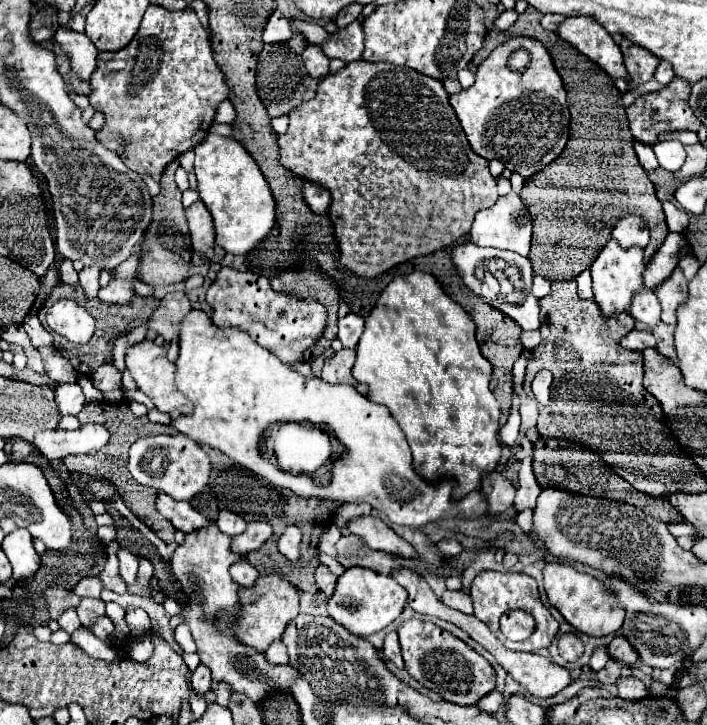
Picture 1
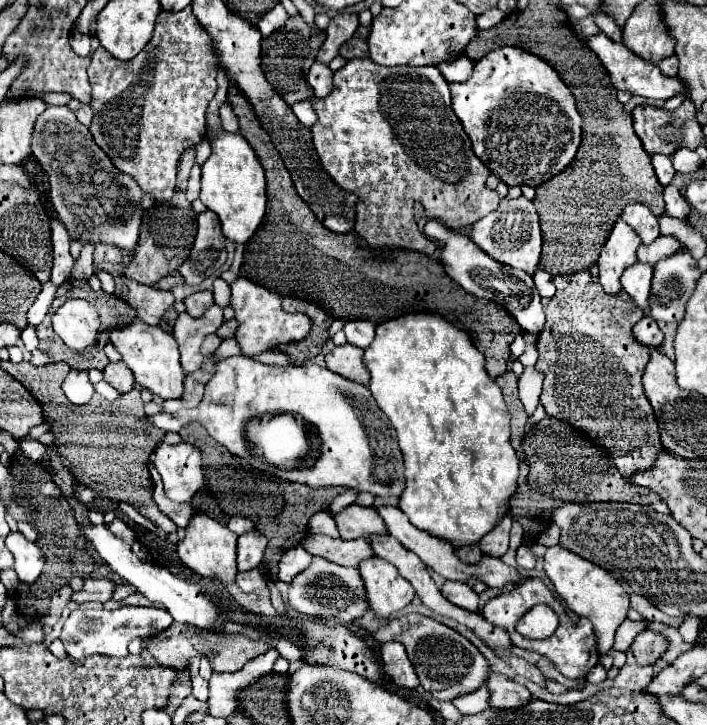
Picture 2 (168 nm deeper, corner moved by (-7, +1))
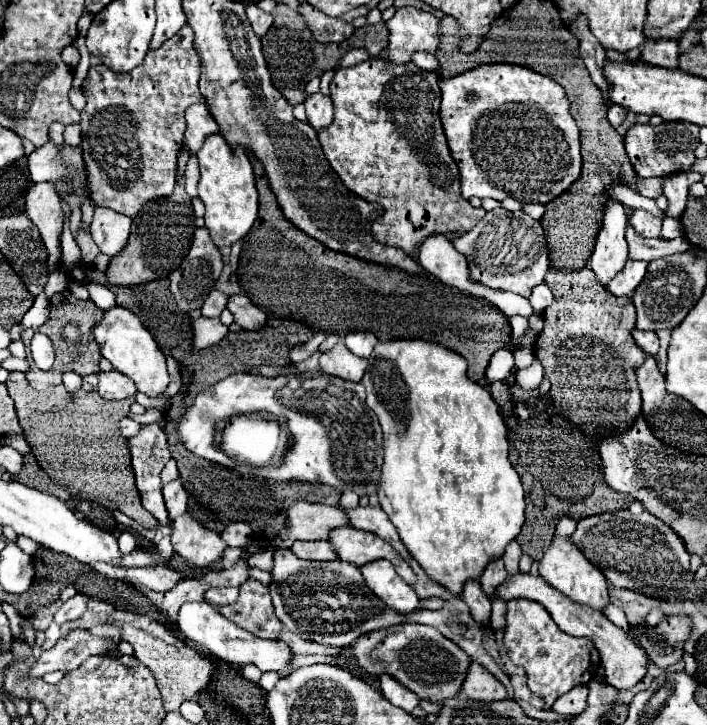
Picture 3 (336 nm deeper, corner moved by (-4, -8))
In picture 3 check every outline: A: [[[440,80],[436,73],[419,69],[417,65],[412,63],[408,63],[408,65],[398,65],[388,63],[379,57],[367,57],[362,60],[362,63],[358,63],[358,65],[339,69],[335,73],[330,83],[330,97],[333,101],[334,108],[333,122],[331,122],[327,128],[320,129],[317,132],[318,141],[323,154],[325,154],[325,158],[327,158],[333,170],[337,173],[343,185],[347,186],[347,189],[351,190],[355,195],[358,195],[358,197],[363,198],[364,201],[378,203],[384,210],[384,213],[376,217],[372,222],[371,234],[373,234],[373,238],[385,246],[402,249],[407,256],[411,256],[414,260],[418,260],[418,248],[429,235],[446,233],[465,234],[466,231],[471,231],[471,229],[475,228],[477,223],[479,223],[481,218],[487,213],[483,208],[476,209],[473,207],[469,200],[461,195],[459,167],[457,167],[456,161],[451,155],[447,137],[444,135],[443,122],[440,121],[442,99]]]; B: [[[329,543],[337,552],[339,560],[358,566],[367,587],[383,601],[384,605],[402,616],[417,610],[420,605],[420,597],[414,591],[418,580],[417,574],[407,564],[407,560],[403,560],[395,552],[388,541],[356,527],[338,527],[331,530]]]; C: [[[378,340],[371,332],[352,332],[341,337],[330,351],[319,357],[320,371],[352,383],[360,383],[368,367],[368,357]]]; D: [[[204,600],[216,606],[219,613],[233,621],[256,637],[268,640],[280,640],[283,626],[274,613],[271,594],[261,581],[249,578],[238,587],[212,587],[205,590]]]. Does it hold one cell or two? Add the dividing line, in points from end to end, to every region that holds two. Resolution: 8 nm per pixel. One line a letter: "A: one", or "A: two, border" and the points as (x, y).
A: one
B: two, border (358, 566), (371, 560), (385, 558), (396, 573), (413, 588)
C: two, border (343, 337), (344, 344), (354, 354), (367, 358)
D: two, border (238, 588), (238, 596), (230, 604), (216, 606)

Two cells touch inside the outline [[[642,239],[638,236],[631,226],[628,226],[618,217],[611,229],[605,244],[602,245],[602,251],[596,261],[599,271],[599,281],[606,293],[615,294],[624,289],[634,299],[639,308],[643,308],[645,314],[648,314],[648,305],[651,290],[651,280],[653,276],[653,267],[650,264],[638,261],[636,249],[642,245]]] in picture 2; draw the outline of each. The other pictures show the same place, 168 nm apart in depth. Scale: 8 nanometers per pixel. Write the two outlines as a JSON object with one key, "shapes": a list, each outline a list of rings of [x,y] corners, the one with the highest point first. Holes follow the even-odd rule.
{"shapes":[[[[618,217],[595,264],[599,271],[600,285],[606,293],[615,294],[623,289],[620,277],[626,267],[638,261],[636,249],[642,243],[638,233]]],[[[635,261],[625,268],[620,277],[620,284],[624,291],[632,296],[639,308],[643,308],[645,314],[648,314],[652,276],[652,265]]]]}

